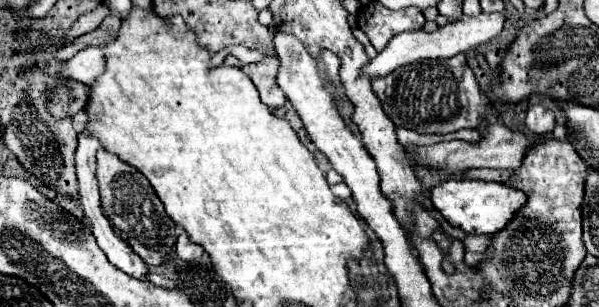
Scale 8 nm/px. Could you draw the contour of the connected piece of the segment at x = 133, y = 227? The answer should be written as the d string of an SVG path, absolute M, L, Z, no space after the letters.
M105 149L97 151L97 179L101 191L101 207L109 217L111 225L127 235L129 247L149 265L159 267L169 261L169 253L177 243L175 223L165 215L165 207L153 191L151 183L135 167L117 159Z

